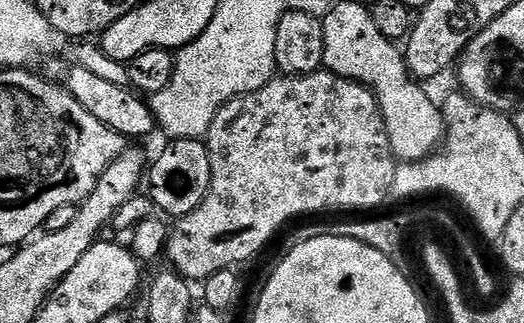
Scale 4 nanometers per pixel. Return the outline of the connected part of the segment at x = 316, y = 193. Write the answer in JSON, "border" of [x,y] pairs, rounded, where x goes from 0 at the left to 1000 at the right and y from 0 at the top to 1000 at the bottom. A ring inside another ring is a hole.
{"border":[[[613,217],[590,235],[529,232],[511,251],[508,266],[494,272],[490,285],[471,285],[466,297],[448,297],[437,322],[420,331],[418,353],[408,365],[393,424],[397,474],[401,477],[401,514],[405,517],[405,573],[378,650],[342,672],[326,709],[317,796],[330,833],[342,842],[361,873],[387,873],[410,842],[422,842],[426,830],[448,833],[450,817],[466,817],[479,793],[489,793],[527,731],[527,715],[540,693],[555,687],[563,669],[588,669],[594,656],[656,656],[649,663],[687,663],[693,644],[718,644],[739,610],[746,610],[748,579],[754,570],[754,533],[760,511],[756,483],[744,452],[744,427],[737,402],[733,356],[725,337],[725,319],[718,313],[716,291],[697,260],[685,260],[674,248],[662,248],[641,235],[630,220]]]}

